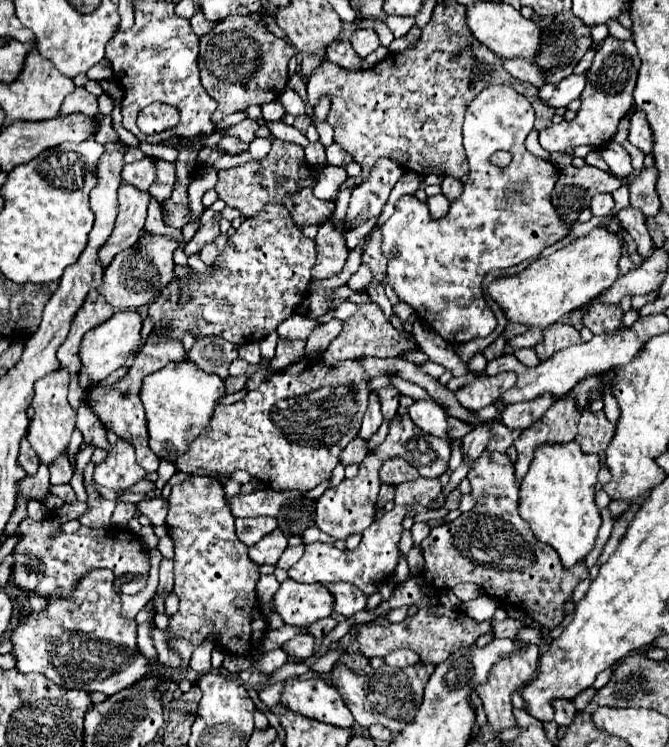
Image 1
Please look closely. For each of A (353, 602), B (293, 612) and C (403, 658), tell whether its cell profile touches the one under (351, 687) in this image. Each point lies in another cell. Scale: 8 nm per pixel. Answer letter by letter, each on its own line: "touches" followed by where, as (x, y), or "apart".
A: apart
B: apart
C: touches (401, 668)

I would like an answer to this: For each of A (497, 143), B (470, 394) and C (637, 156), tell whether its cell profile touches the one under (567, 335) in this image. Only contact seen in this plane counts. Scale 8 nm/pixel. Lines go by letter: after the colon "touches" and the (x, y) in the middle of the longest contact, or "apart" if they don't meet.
A: apart
B: apart
C: apart

